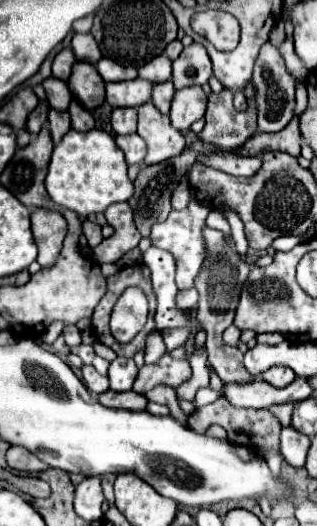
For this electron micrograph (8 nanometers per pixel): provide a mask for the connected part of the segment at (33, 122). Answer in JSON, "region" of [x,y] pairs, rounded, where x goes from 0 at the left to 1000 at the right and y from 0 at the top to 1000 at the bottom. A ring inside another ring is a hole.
{"region":[[[145,190],[126,194],[126,198],[101,209],[101,217],[88,221],[88,236],[82,236],[82,243],[88,243],[101,255],[120,255],[120,251],[126,251],[126,243],[132,243],[139,232],[145,232],[151,209],[158,209],[158,202],[151,202]]]}

